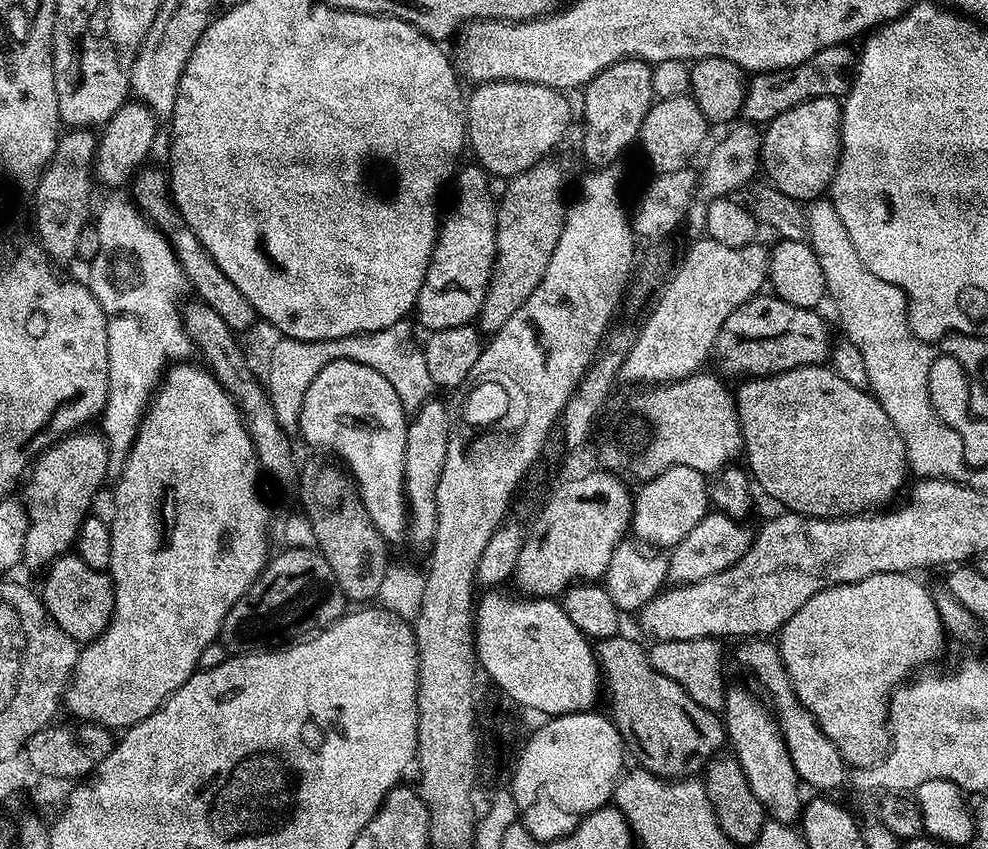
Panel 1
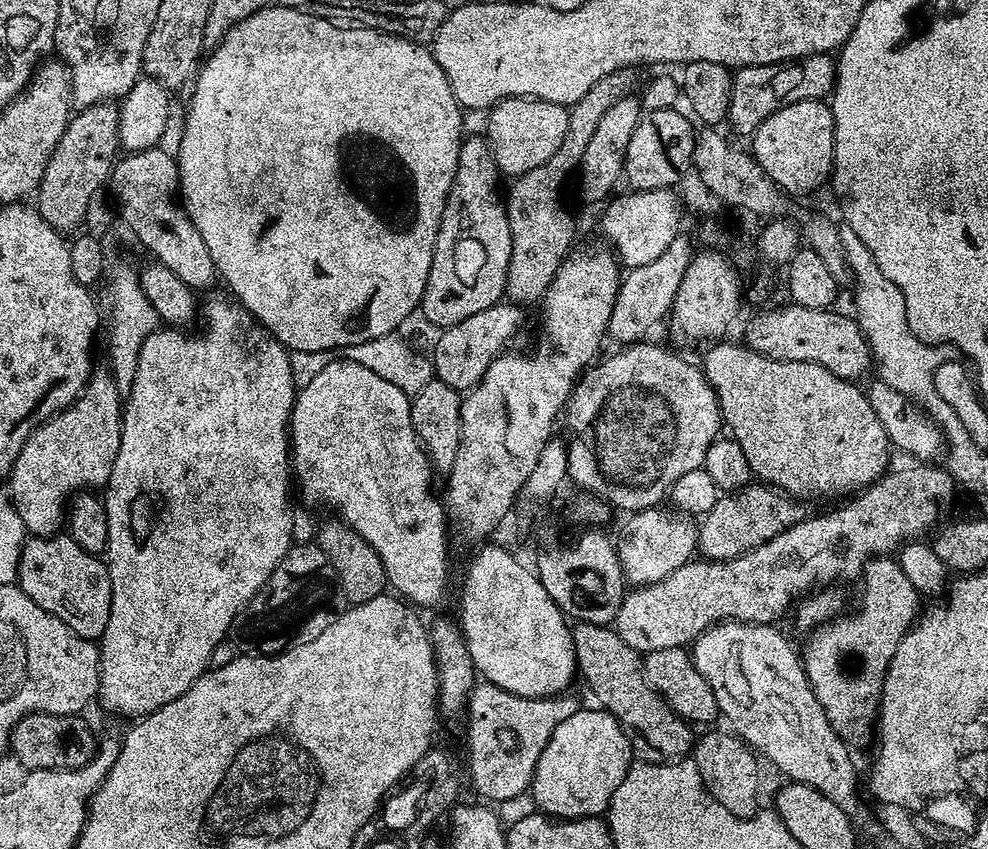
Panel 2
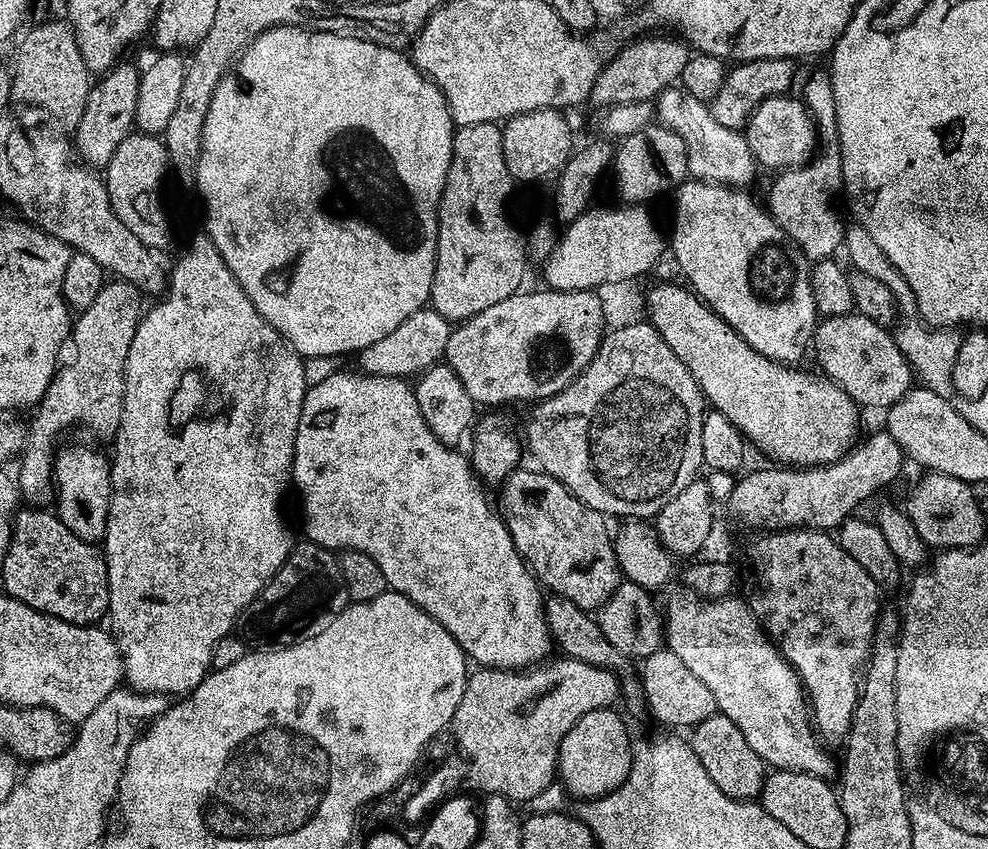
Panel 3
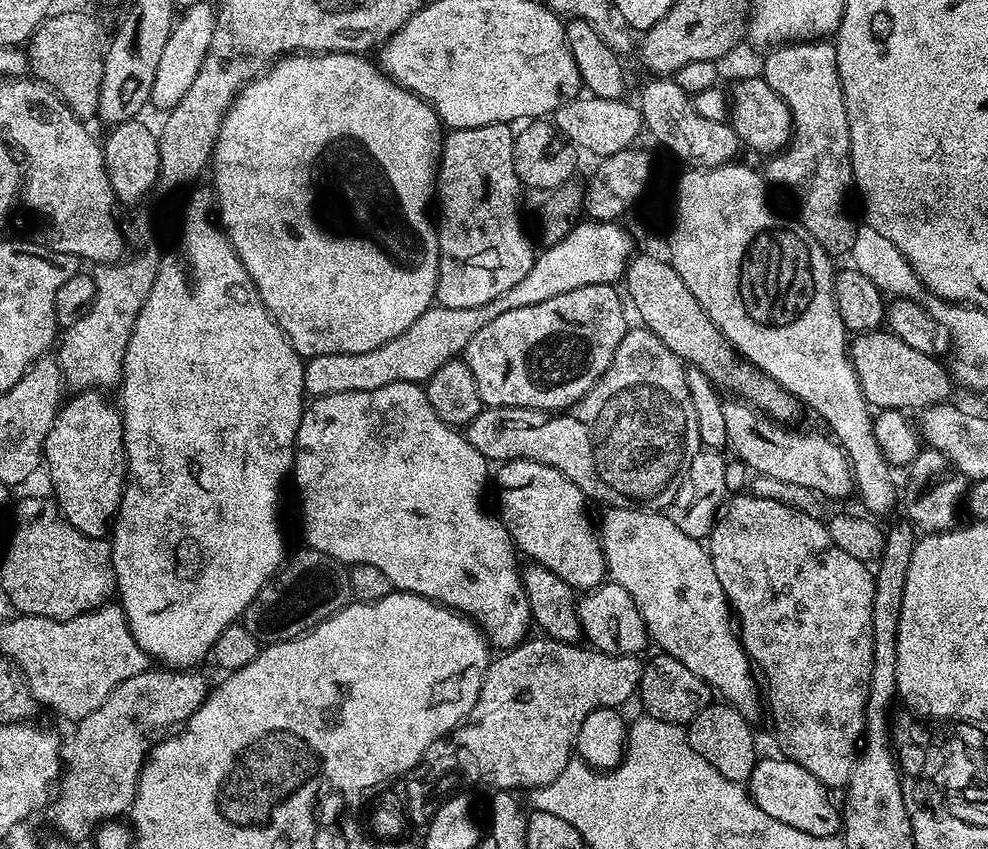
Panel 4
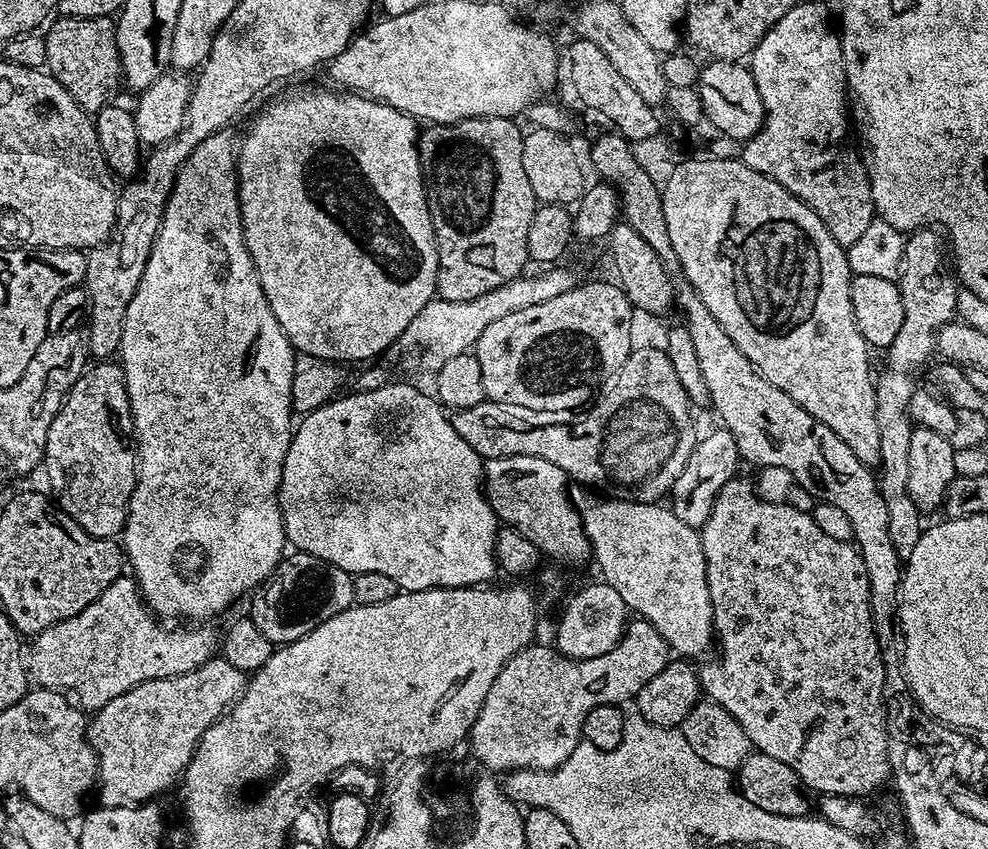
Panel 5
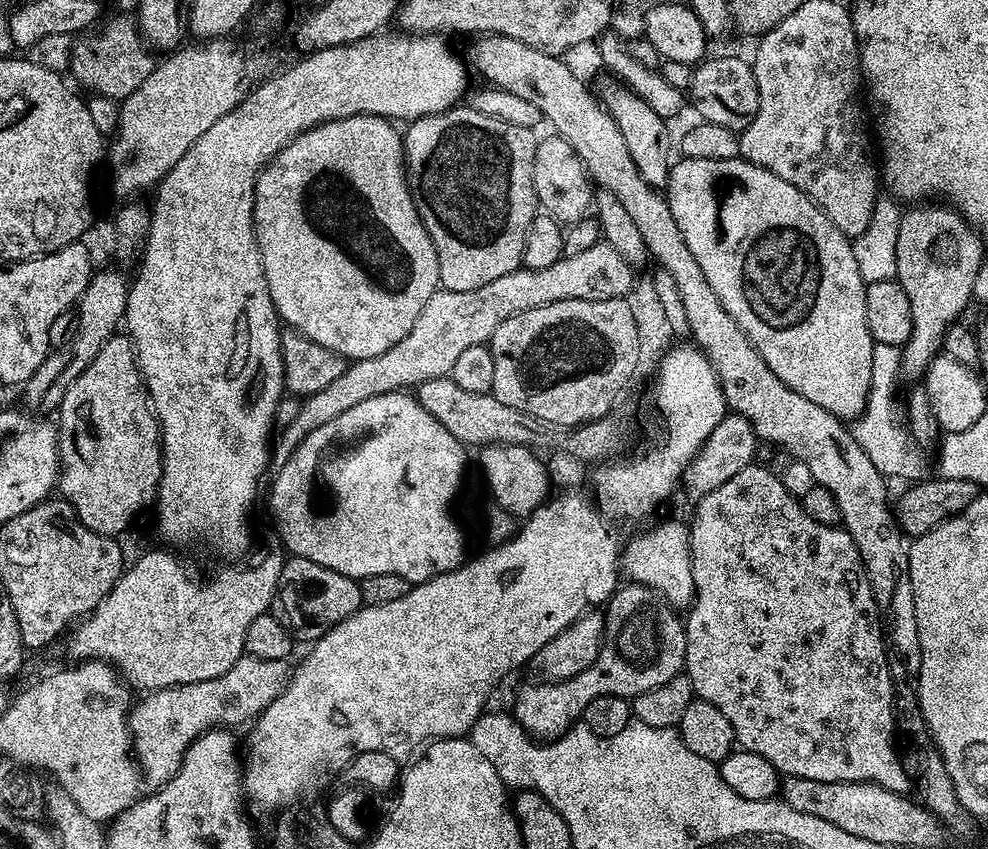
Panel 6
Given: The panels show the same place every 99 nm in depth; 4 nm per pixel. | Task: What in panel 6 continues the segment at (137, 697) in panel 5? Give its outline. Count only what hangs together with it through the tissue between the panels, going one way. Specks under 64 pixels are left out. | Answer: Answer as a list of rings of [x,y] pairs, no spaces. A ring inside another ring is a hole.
[[[243,655],[240,661],[226,674],[218,678],[210,678],[206,682],[190,682],[189,684],[176,684],[173,688],[158,688],[147,693],[145,700],[137,699],[133,703],[128,714],[128,734],[132,738],[132,750],[134,759],[142,773],[145,785],[159,786],[173,780],[176,772],[182,766],[182,758],[188,747],[194,743],[204,732],[210,728],[231,729],[232,724],[244,724],[255,721],[256,717],[264,712],[278,694],[288,684],[290,675],[289,665],[282,660],[267,660],[266,658],[254,658]]]

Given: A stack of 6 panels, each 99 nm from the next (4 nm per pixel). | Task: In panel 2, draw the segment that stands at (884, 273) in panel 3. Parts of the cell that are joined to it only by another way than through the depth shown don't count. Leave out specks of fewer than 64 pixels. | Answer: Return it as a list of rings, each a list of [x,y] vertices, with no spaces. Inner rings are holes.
[[[846,226],[840,228],[840,234],[846,262],[855,277],[854,319],[862,334],[868,339],[875,375],[882,382],[886,382],[890,390],[896,390],[909,402],[936,414],[936,411],[941,410],[942,403],[932,388],[933,345],[923,344],[918,338],[914,338],[914,334],[908,329],[906,298],[902,298],[902,290],[898,290],[898,286],[894,286],[894,282],[890,282],[890,278],[886,278],[882,270],[878,270],[878,262],[874,262],[874,254],[866,250],[862,238],[858,238],[858,234],[854,234],[854,230]]]

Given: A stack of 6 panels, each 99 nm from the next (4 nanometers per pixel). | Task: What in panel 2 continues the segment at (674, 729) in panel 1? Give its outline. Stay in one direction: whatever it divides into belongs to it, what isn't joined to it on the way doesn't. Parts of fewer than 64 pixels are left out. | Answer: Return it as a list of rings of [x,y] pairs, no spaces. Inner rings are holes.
[[[606,624],[571,625],[574,654],[576,655],[576,671],[588,683],[597,705],[609,712],[615,720],[620,721],[622,730],[632,747],[633,757],[646,764],[671,764],[673,760],[683,760],[694,747],[693,725],[682,719],[661,696],[644,680],[641,653],[634,651],[616,632],[615,627]]]

